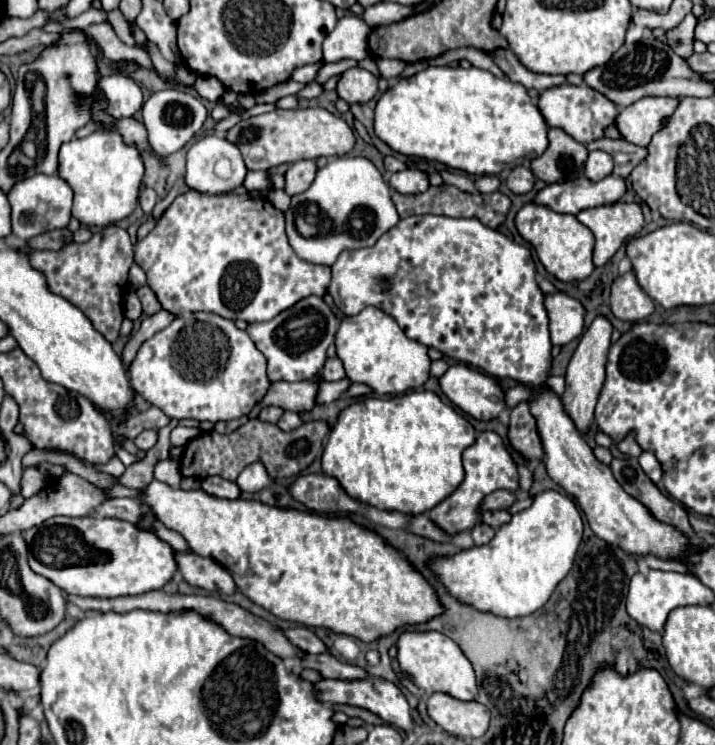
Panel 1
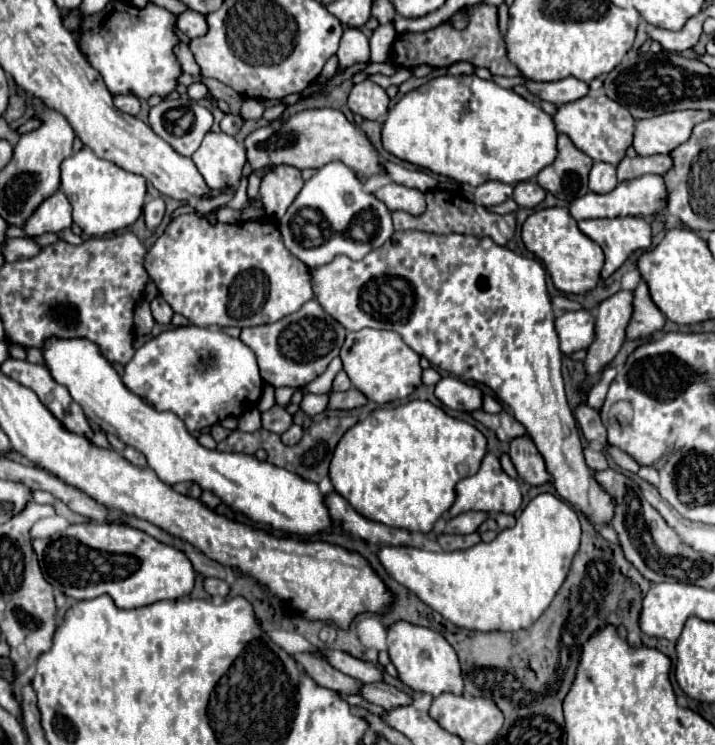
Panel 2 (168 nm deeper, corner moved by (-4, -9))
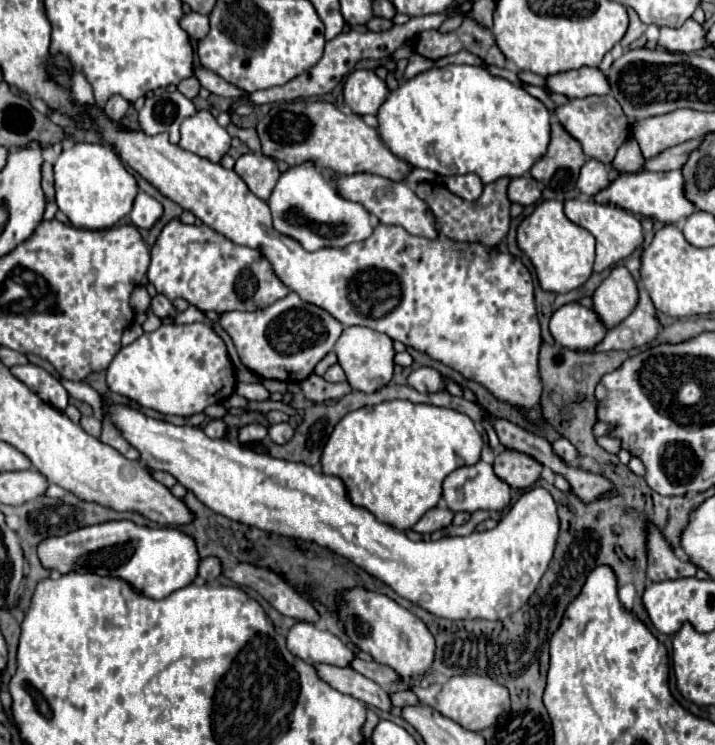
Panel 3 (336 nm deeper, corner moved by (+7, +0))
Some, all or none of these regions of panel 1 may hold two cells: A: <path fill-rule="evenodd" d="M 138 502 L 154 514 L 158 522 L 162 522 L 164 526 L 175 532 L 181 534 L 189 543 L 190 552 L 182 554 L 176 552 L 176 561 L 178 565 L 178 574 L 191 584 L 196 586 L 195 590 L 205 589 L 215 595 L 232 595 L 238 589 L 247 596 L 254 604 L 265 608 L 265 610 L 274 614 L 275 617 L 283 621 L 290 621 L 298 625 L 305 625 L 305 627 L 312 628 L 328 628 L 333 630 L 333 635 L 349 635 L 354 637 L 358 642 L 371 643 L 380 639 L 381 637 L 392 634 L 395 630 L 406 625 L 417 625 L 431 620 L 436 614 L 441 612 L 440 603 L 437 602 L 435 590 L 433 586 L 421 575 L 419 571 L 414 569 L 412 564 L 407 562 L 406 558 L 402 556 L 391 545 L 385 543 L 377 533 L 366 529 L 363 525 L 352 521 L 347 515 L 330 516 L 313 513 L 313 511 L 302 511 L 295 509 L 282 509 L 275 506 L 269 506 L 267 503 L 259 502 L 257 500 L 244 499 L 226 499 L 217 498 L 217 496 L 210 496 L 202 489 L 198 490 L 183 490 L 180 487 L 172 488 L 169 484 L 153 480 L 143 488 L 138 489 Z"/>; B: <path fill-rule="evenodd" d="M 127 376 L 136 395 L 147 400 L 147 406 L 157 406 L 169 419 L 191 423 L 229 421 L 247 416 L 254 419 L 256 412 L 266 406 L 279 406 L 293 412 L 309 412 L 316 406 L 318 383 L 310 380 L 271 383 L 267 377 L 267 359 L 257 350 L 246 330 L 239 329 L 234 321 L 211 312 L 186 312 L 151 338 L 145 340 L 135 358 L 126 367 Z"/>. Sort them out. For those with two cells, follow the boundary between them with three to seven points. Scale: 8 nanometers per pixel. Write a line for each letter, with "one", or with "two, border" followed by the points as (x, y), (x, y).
A: two, border (190, 551), (192, 550), (198, 555), (209, 556), (220, 563), (230, 573), (236, 588)
B: two, border (272, 383), (260, 400), (247, 415)

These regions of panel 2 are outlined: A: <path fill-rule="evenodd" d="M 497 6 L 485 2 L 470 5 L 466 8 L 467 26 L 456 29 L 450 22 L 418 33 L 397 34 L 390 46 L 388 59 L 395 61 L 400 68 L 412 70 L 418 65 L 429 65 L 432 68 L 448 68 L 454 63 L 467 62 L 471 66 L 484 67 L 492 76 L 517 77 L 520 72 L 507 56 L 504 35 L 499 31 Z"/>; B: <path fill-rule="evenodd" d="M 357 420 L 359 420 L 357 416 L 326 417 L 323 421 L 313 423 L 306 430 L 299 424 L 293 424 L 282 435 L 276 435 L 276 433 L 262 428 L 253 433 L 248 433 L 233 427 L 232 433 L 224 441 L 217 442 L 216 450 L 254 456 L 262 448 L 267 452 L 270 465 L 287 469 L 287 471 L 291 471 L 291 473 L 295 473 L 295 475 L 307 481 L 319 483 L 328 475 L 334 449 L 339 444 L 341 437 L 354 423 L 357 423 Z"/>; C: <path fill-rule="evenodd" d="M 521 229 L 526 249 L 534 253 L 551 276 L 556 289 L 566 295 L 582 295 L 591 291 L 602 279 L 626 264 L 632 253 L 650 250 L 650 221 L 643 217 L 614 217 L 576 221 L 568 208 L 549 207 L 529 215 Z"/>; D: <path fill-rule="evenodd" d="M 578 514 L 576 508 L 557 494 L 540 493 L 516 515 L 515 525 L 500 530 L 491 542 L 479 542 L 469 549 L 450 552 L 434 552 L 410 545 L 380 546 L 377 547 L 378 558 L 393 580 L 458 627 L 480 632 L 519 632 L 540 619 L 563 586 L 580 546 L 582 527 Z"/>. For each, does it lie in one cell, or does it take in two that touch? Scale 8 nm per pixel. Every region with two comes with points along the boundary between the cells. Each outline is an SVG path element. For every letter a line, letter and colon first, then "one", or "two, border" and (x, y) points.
A: one
B: two, border (304, 429), (301, 438), (294, 444), (285, 444), (280, 439), (280, 435)
C: two, border (578, 222), (577, 226), (602, 251), (603, 264), (599, 274), (600, 277)
D: one

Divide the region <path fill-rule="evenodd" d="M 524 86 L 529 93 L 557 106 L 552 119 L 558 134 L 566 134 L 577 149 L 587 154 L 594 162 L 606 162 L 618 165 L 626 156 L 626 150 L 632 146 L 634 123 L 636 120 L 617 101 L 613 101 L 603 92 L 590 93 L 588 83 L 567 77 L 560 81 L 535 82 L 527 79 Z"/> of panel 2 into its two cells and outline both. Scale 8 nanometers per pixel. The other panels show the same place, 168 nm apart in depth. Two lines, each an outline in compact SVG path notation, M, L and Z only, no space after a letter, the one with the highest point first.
M575 77L552 82L535 82L527 79L524 86L529 93L539 97L542 101L548 101L558 106L578 101L590 93L588 83L575 79Z
M603 92L589 93L578 101L557 106L552 119L558 134L570 137L575 147L594 162L606 162L616 166L623 160L623 156L626 156L627 148L632 146L636 120L628 109L611 100Z

